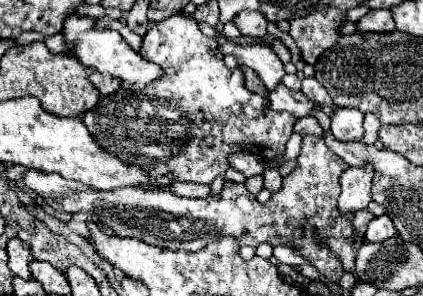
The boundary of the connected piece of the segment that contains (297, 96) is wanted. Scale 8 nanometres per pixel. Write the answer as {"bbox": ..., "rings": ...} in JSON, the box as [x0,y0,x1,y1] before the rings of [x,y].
{"bbox":[268,84,316,118],"rings":[[[280,84],[274,92],[268,92],[268,98],[270,98],[270,108],[272,110],[290,112],[296,118],[310,116],[312,110],[316,108],[316,104],[312,100],[308,100],[302,92],[288,90],[284,84]]]}

